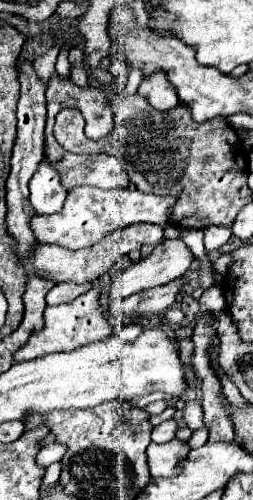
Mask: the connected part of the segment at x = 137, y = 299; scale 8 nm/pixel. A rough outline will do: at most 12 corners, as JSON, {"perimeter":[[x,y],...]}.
{"perimeter":[[187,277],[115,301],[111,315],[153,315],[175,305]]}

